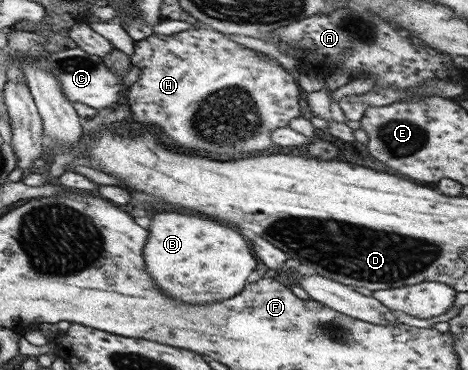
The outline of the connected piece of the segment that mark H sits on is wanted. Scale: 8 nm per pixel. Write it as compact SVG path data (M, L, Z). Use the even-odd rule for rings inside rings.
M202 26L199 29L187 29L172 35L163 36L162 34L152 33L144 40L134 41L133 54L130 57L131 64L139 69L139 75L136 82L127 89L127 103L120 113L120 116L130 122L140 122L145 126L152 126L155 131L160 130L160 134L164 134L164 138L168 138L168 140L164 140L164 142L174 144L174 146L178 146L178 148L182 148L182 150L190 150L190 152L200 152L200 150L204 150L202 154L206 154L206 156L210 156L210 158L214 158L214 160L234 160L234 158L248 157L272 146L273 142L269 139L269 134L275 128L282 128L284 125L288 125L288 121L292 120L292 118L303 115L297 103L299 98L298 94L300 94L299 87L292 79L292 76L290 76L276 60L257 51L248 49L245 45L229 40L228 35L216 32L213 28L208 26Z

